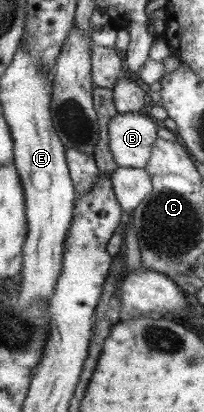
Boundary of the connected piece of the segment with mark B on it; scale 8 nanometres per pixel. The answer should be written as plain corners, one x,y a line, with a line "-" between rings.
116,113
109,125
109,136
110,149
117,167
132,169
145,169
155,141
159,139
156,121
139,113

